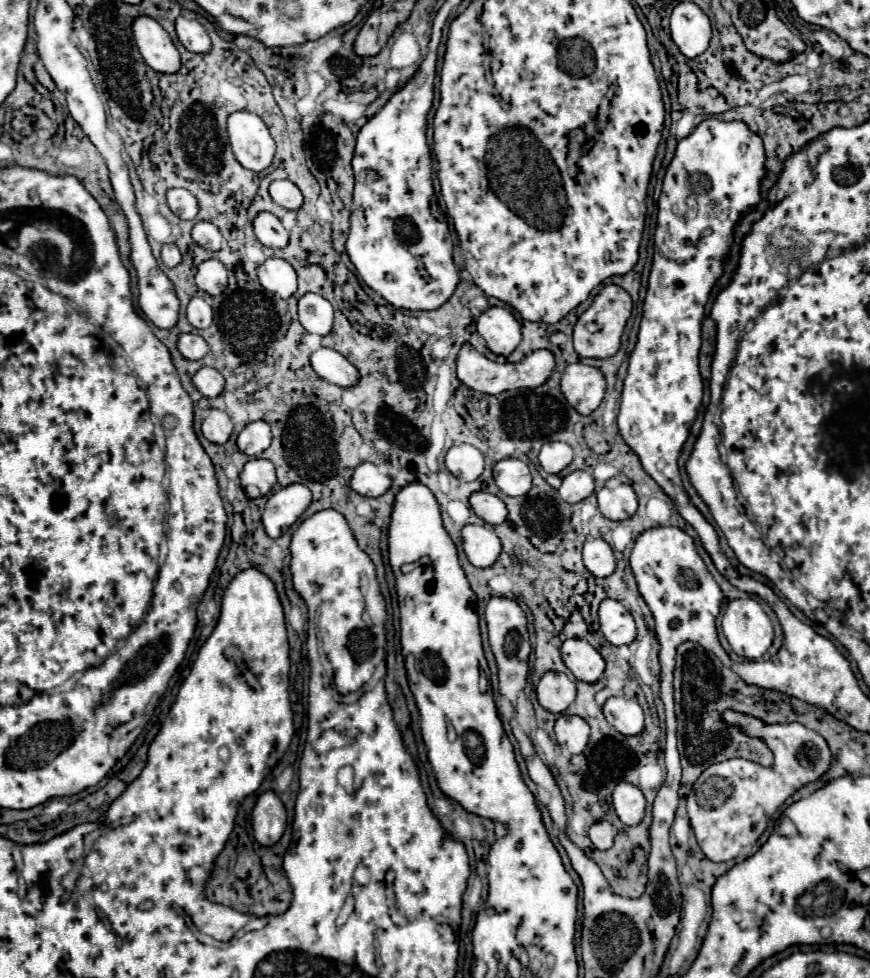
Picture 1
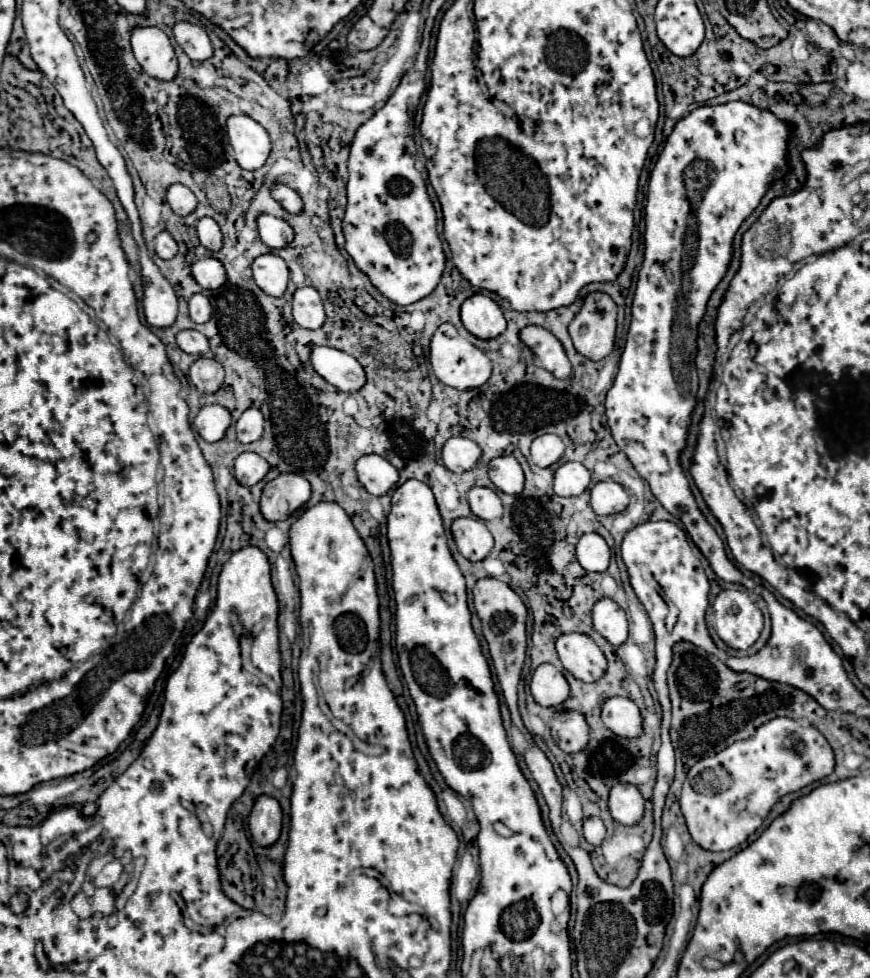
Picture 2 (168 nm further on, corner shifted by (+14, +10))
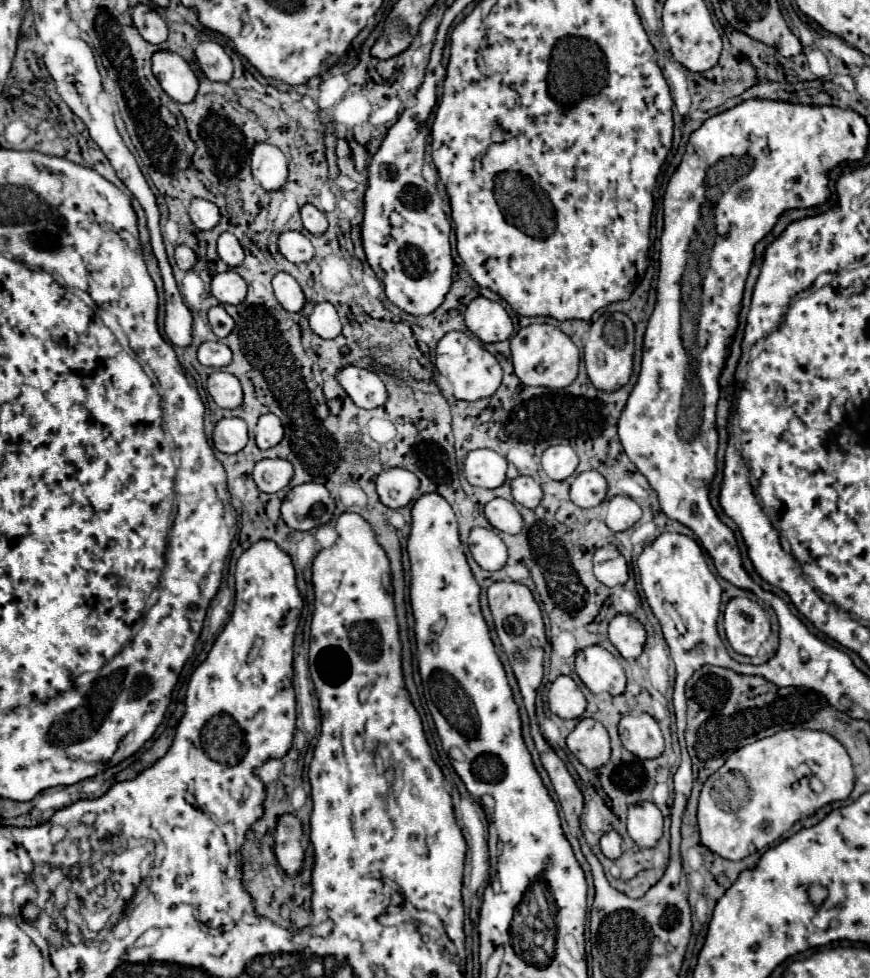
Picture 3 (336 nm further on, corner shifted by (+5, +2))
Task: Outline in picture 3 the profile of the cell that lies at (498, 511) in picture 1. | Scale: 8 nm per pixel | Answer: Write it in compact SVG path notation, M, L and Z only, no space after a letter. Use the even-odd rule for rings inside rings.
M493 498L491 502L485 504L483 508L489 524L501 532L507 534L517 534L523 528L523 518L515 510L513 502L507 502L503 498Z

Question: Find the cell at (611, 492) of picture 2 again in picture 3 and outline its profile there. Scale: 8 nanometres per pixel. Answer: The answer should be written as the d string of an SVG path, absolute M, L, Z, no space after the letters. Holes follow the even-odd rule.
M613 496L607 502L607 516L605 516L605 524L613 530L613 532L621 532L631 528L637 520L641 518L641 508L635 500L631 500L629 496Z

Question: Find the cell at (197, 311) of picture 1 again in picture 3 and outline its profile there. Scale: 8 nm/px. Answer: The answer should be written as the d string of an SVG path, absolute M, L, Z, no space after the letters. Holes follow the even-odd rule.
M221 304L213 306L209 310L209 324L211 324L211 328L213 328L217 338L225 338L233 330L233 326L235 326L233 318L225 312L225 308Z

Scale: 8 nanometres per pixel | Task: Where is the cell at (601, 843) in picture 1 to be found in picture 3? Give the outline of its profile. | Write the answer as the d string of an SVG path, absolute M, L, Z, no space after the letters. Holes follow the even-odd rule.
M615 830L605 832L599 840L599 846L607 858L619 858L621 856L621 836Z

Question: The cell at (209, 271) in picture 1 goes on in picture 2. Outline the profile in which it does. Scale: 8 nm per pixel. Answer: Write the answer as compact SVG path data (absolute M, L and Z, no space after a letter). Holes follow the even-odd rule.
M216 258L198 260L192 266L192 276L204 290L216 290L226 282L226 270Z

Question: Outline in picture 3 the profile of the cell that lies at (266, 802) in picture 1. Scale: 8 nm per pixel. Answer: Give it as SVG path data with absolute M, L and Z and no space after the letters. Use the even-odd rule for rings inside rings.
M283 814L275 826L275 856L287 874L297 874L303 864L301 822L293 814Z

